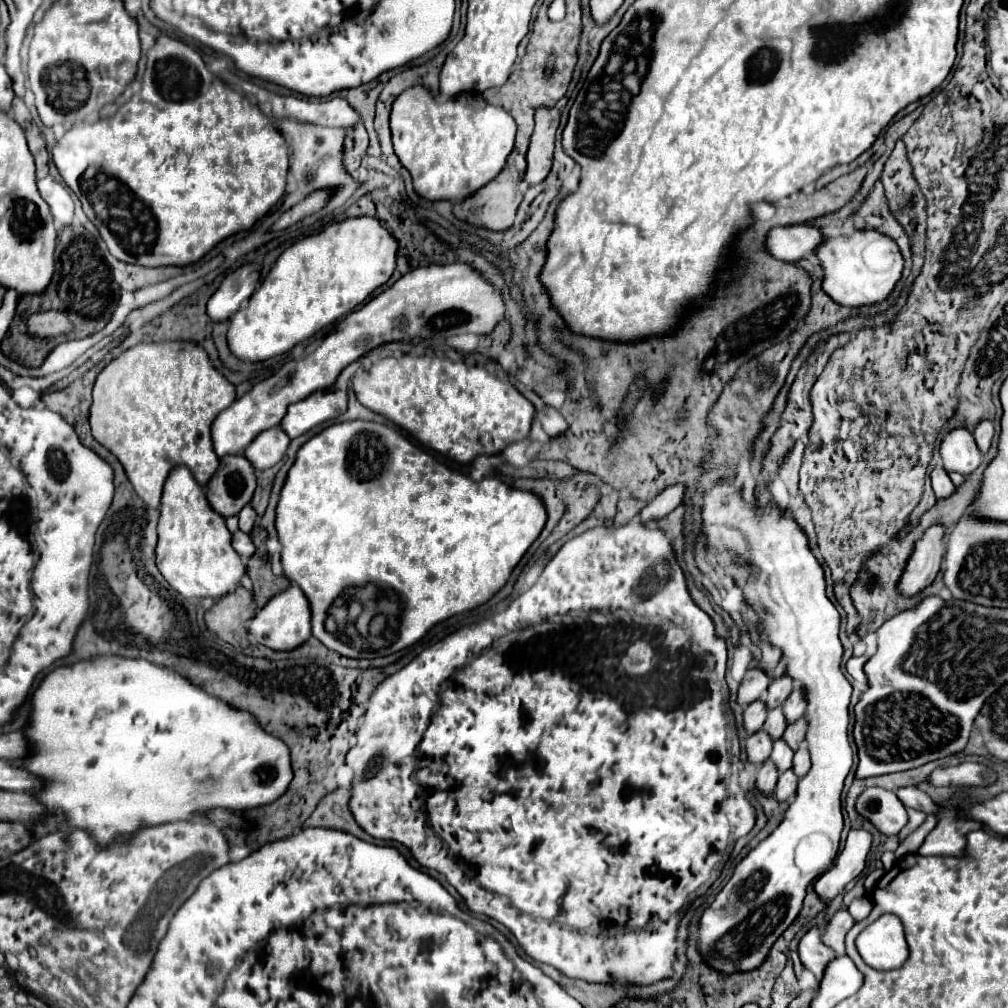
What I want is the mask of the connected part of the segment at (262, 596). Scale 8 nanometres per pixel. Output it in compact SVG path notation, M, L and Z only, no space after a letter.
M255 525L255 529L251 531L251 539L253 539L257 551L247 563L247 575L253 581L253 599L255 599L257 607L261 609L273 595L277 595L279 591L289 587L289 579L287 577L275 577L271 573L271 563L269 563L267 549L265 549L267 531L263 527Z

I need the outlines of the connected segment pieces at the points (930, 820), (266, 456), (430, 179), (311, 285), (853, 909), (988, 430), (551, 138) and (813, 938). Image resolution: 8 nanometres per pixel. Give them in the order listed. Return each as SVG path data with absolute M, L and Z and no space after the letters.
M935 813L927 815L925 823L923 823L919 829L915 829L913 833L909 833L909 835L899 843L899 847L897 847L895 853L899 853L899 857L905 857L905 855L909 855L909 853L917 853L919 845L923 843L923 839L927 837L927 833L937 825L937 821L939 821L939 819L937 819Z
M271 427L271 429L259 433L259 437L255 437L255 441L245 449L245 457L251 461L251 465L257 471L269 469L281 461L281 457L287 451L289 441L291 439L287 435L283 435L281 427Z
M417 85L401 93L391 109L395 153L409 169L415 191L431 201L449 199L457 203L487 185L503 169L515 143L515 129L515 121L507 111L487 103L477 93L437 101L429 89Z
M367 215L333 223L321 233L293 243L281 253L247 307L231 317L227 341L233 355L243 361L265 361L291 351L297 343L335 323L391 279L397 247L397 239Z
M859 897L855 901L851 901L851 905L847 907L847 911L853 915L855 921L863 921L873 909L873 901L869 897Z
M985 419L975 427L975 441L977 441L981 453L985 453L989 449L991 439L993 439L993 423Z
M541 107L535 111L535 131L527 151L527 173L525 181L535 185L547 177L553 165L553 149L555 149L555 131L559 127L561 107Z
M813 927L811 931L805 933L805 937L799 943L799 957L801 957L801 963L817 977L817 981L821 981L825 967L835 957L835 951L819 945L819 929Z

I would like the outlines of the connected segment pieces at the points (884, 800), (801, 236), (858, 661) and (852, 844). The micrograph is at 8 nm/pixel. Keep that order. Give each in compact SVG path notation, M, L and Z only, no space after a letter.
M871 787L865 789L855 803L861 817L871 821L883 835L897 835L907 823L907 811L893 791Z
M787 225L773 227L765 237L765 249L777 261L799 261L805 253L815 253L823 235L817 227L811 225Z
M863 655L863 657L851 657L849 661L847 661L847 673L857 681L857 683L861 683L861 689L867 689L867 675L865 675L865 671L863 671L863 665L867 663L867 655Z
M851 829L845 841L845 849L835 857L833 867L815 881L815 893L819 895L819 899L823 899L825 903L835 899L841 893L841 889L865 869L869 849L871 835L867 831Z

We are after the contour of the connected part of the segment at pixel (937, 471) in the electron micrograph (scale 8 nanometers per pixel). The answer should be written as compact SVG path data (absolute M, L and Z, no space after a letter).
M935 467L931 471L931 485L937 497L949 497L955 491L955 485L951 483L947 471L943 467Z

